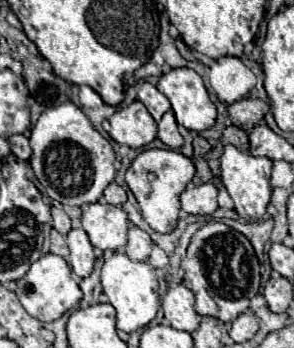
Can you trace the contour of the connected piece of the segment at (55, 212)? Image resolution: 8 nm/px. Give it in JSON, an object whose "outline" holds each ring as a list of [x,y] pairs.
{"outline":[[[52,207],[52,219],[54,219],[54,229],[62,235],[66,235],[72,227],[70,227],[70,217],[66,215],[64,209],[56,209]]]}

